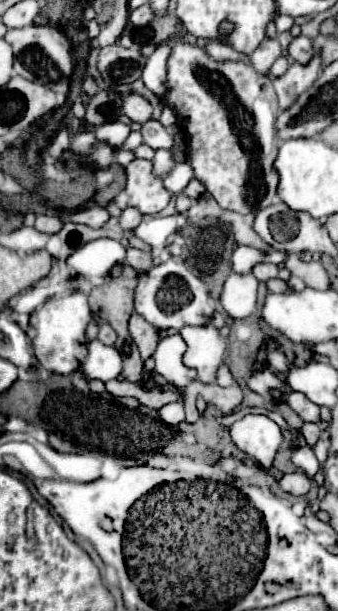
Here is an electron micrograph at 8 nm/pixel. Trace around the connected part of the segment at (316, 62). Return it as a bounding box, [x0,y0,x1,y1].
[274,56,320,110]

